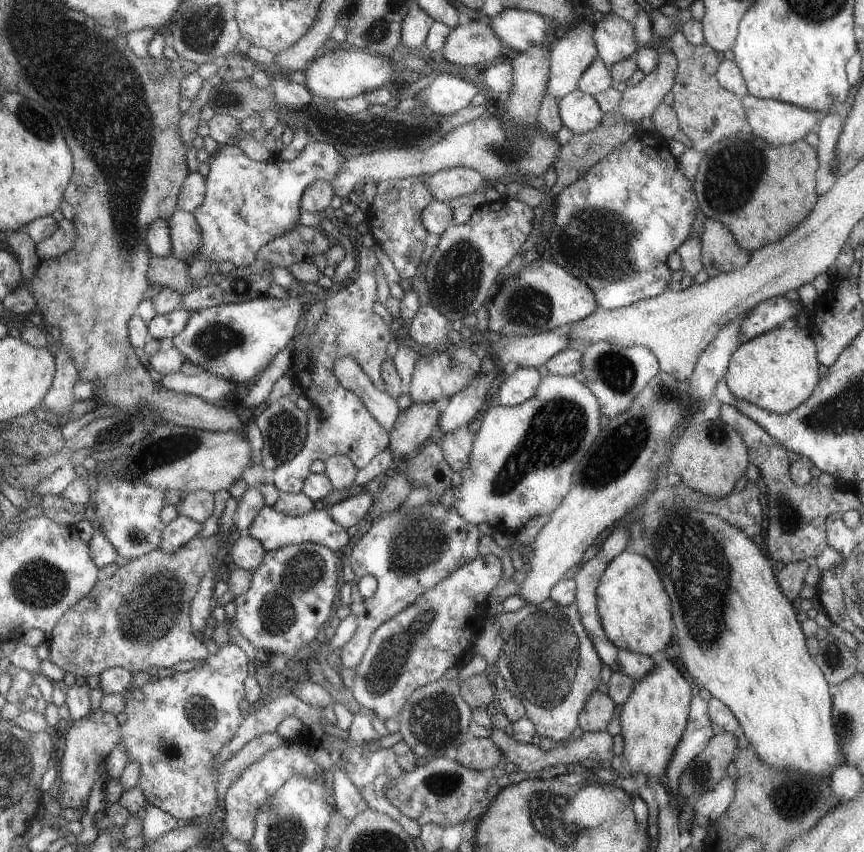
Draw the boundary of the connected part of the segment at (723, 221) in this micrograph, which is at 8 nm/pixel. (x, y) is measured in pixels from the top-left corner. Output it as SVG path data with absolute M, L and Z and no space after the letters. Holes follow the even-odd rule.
M742 131L718 141L709 152L704 153L693 180L699 208L707 216L699 236L704 270L710 276L716 276L744 266L751 253L786 236L800 225L809 216L820 195L816 189L818 167L816 149L805 140L798 140L790 146L774 146ZM782 178L792 190L784 208L780 208L778 196Z

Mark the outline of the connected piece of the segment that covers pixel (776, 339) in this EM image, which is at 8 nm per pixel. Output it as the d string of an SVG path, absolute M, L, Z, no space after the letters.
M786 324L740 345L731 356L724 378L736 399L748 401L771 413L786 414L800 406L813 392L824 373L817 359L814 335L806 327Z

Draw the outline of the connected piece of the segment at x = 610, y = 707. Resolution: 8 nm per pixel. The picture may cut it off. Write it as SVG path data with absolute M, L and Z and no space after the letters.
M596 689L584 705L579 716L579 733L604 731L618 715L618 705L607 694Z

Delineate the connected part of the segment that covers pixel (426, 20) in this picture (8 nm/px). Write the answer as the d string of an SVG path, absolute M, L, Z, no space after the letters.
M416 4L405 18L403 30L403 43L412 48L423 52L429 41L430 31L437 22L424 8Z

